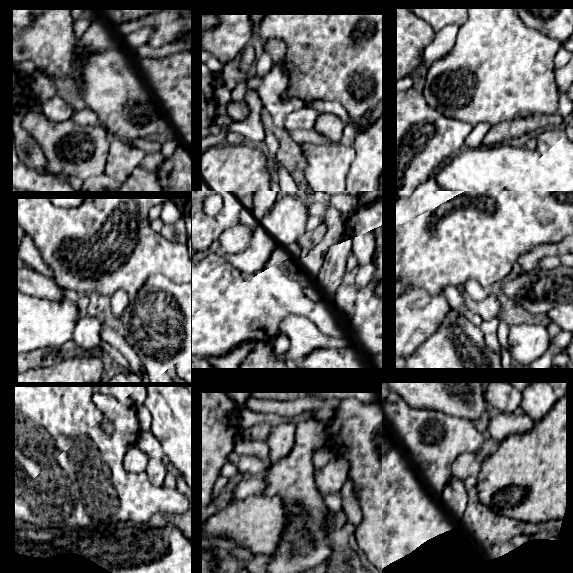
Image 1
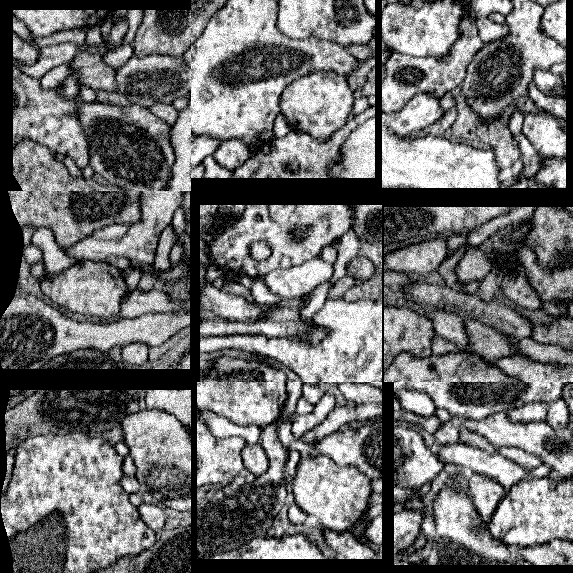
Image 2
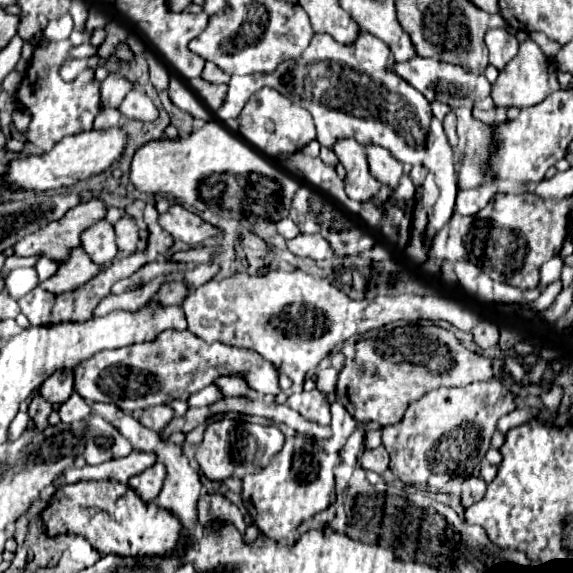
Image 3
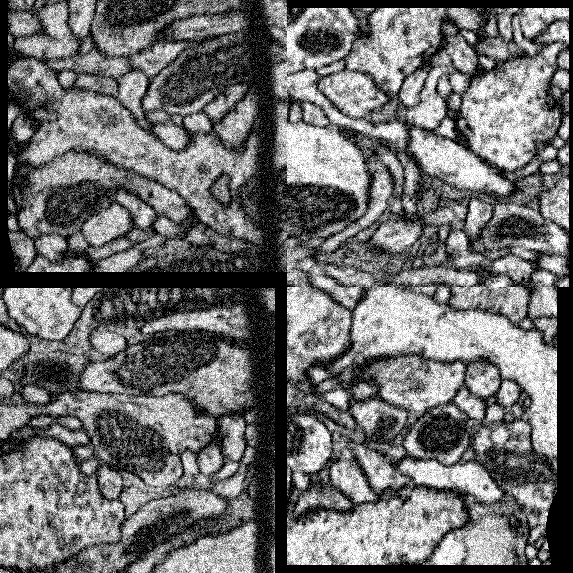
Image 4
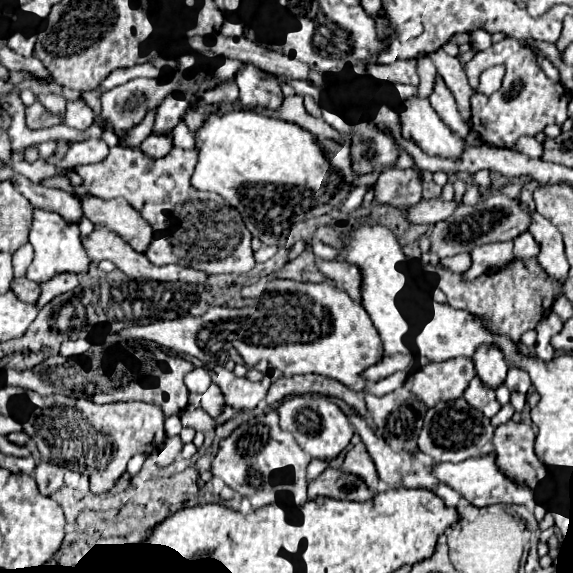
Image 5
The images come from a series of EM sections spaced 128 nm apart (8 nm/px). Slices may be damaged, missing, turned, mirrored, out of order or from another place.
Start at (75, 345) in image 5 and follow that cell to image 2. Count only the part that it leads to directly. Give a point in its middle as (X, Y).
(136, 355)

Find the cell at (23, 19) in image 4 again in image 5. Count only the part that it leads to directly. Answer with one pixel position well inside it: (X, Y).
(10, 60)

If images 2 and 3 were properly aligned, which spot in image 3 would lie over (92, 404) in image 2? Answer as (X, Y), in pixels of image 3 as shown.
(537, 370)

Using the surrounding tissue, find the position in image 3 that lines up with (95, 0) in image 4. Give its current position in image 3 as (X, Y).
(490, 43)

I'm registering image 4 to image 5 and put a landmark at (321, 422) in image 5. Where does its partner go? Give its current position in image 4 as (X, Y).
(301, 431)

